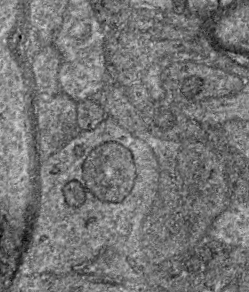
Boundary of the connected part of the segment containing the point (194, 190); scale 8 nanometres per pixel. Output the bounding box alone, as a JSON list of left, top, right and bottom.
[97,83,230,265]

